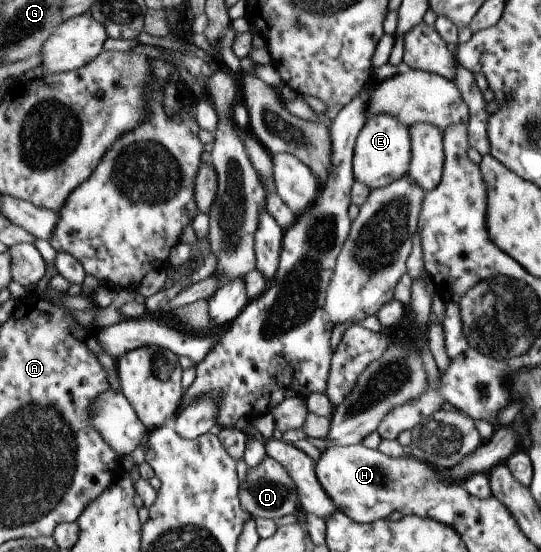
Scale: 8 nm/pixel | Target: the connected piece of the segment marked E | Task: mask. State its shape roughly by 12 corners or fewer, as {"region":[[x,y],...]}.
{"region":[[371,116],[355,138],[354,180],[370,191],[407,172],[407,126]]}

